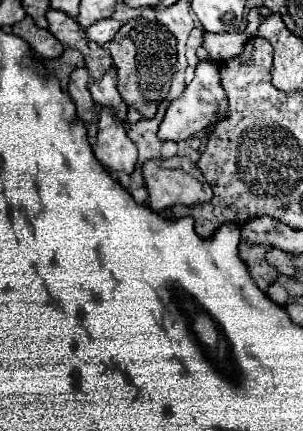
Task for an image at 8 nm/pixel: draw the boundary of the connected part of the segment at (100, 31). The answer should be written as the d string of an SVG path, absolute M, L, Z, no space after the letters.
M106 18L106 20L100 20L100 22L92 24L90 28L86 28L86 36L88 36L88 40L102 46L104 42L114 38L114 34L120 30L120 26L122 26L122 22L118 22L114 18Z

